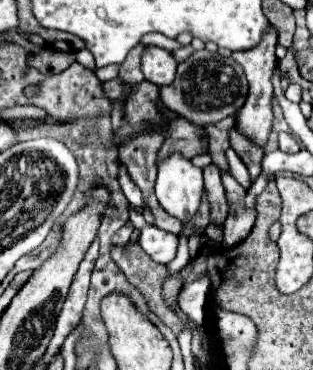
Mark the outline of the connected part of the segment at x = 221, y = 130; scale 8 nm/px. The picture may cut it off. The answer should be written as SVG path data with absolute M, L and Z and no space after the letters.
M228 116L226 120L208 126L210 144L212 144L210 156L212 156L212 162L214 162L220 170L228 170L228 162L226 162L226 156L224 156L224 154L226 154L226 150L228 150L228 130L230 130L230 128L234 128L234 116Z

